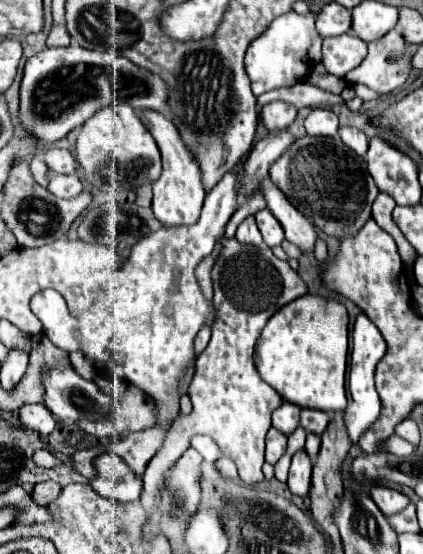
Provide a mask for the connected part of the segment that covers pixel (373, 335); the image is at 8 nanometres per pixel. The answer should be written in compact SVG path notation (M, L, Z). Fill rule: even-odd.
M360 313L356 317L356 323L354 323L352 343L354 343L354 347L352 347L352 355L350 355L350 375L348 375L348 387L350 387L352 405L344 411L344 423L346 423L346 429L348 429L350 441L354 445L358 445L360 437L380 417L380 397L378 397L378 393L374 389L374 367L382 359L382 355L386 353L386 341L382 339L378 327L364 313Z

